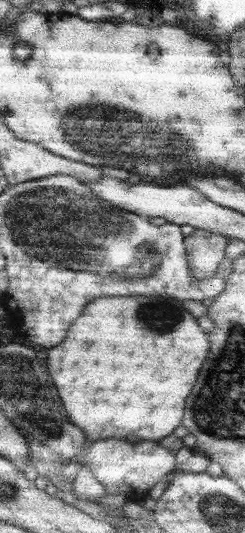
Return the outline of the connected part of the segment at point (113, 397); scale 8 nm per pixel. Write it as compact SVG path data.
M157 295L101 297L85 307L81 316L69 327L61 345L47 350L46 366L69 421L83 429L89 441L115 437L131 442L158 442L173 434L181 424L185 399L195 385L197 373L207 357L207 349L208 335L202 331L197 318L183 308L183 302Z

